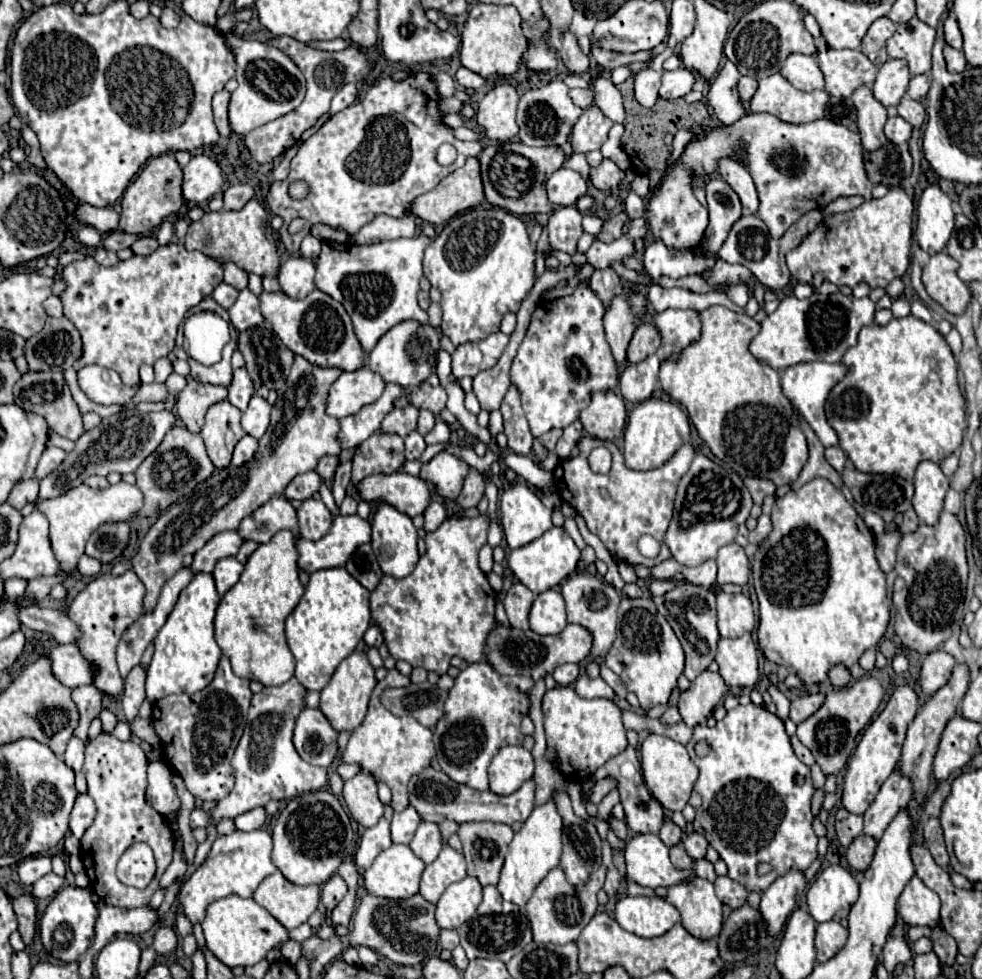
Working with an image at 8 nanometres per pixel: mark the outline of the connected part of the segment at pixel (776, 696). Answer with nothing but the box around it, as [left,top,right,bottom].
[768,684,790,721]

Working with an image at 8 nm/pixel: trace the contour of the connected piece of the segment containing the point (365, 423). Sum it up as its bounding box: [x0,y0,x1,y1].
[337,383,403,449]

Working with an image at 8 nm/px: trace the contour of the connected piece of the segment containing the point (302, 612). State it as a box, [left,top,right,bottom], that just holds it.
[285,567,369,691]

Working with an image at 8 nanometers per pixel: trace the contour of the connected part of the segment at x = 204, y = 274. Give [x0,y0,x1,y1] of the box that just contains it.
[61,243,223,385]

